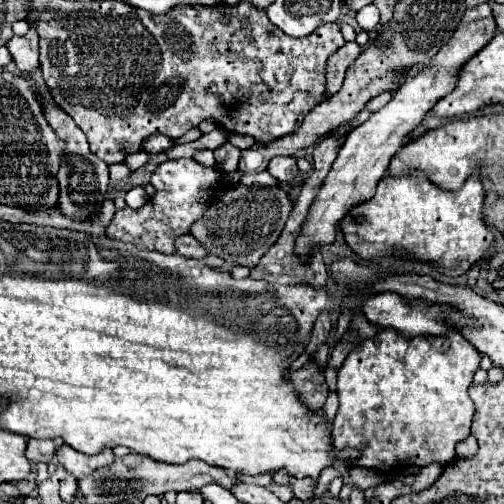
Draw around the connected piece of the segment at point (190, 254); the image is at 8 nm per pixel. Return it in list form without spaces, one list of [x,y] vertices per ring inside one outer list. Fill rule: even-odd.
[[[191,234],[179,236],[175,240],[175,246],[177,246],[177,254],[187,256],[187,258],[205,258],[205,256],[209,256],[209,250],[205,246],[201,246],[201,242]]]

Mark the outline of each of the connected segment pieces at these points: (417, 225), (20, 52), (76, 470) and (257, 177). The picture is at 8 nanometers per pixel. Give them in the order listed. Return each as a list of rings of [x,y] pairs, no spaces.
[[[413,170],[409,176],[383,176],[375,196],[369,202],[365,200],[353,206],[339,226],[347,246],[363,260],[389,256],[401,246],[411,250],[417,260],[437,264],[437,270],[445,276],[461,276],[495,242],[481,214],[483,198],[485,190],[479,172],[471,174],[459,190],[449,192],[433,184],[425,172]]]
[[[31,26],[25,36],[13,36],[7,48],[21,74],[31,74],[39,66],[39,36],[35,26]]]
[[[63,444],[57,448],[57,458],[59,462],[75,476],[75,478],[83,478],[83,476],[89,476],[93,474],[97,468],[103,468],[103,466],[109,466],[115,456],[113,456],[113,450],[103,450],[101,454],[95,454],[95,456],[89,456],[89,454],[83,454],[83,452],[77,452],[73,450],[71,446]]]
[[[265,170],[261,174],[245,174],[241,176],[241,184],[261,184],[261,186],[273,186],[277,184],[277,180]]]

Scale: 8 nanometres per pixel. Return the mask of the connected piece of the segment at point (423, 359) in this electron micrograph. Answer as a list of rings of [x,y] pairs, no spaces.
[[[381,328],[373,338],[365,340],[363,344],[359,344],[347,356],[345,370],[341,366],[341,370],[337,372],[339,410],[337,410],[337,416],[333,420],[333,428],[331,428],[333,448],[337,452],[349,450],[349,448],[359,450],[359,458],[351,460],[353,466],[363,466],[363,468],[371,468],[371,470],[379,470],[379,472],[391,472],[391,470],[395,470],[395,466],[397,468],[407,468],[407,466],[429,466],[431,462],[443,462],[443,464],[453,462],[455,460],[455,446],[457,446],[457,442],[461,442],[461,440],[465,440],[469,436],[471,420],[473,420],[473,414],[475,414],[475,406],[473,406],[473,400],[469,398],[467,390],[469,390],[471,382],[473,382],[473,374],[479,368],[479,362],[481,362],[481,354],[477,352],[477,348],[471,342],[467,342],[461,336],[461,332],[457,332],[457,330],[451,330],[445,336],[417,336],[417,338],[405,340],[397,330],[393,330],[393,328]]]

